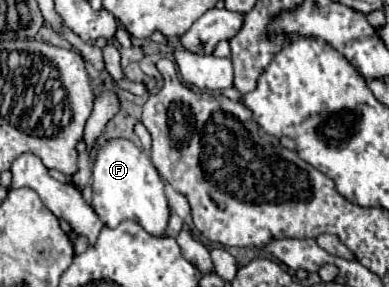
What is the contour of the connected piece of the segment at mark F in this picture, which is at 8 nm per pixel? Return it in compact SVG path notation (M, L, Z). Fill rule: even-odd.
M112 138L98 148L92 168L92 208L100 220L116 228L122 220L136 220L146 232L162 236L170 218L164 182L150 162L150 156L126 138Z

